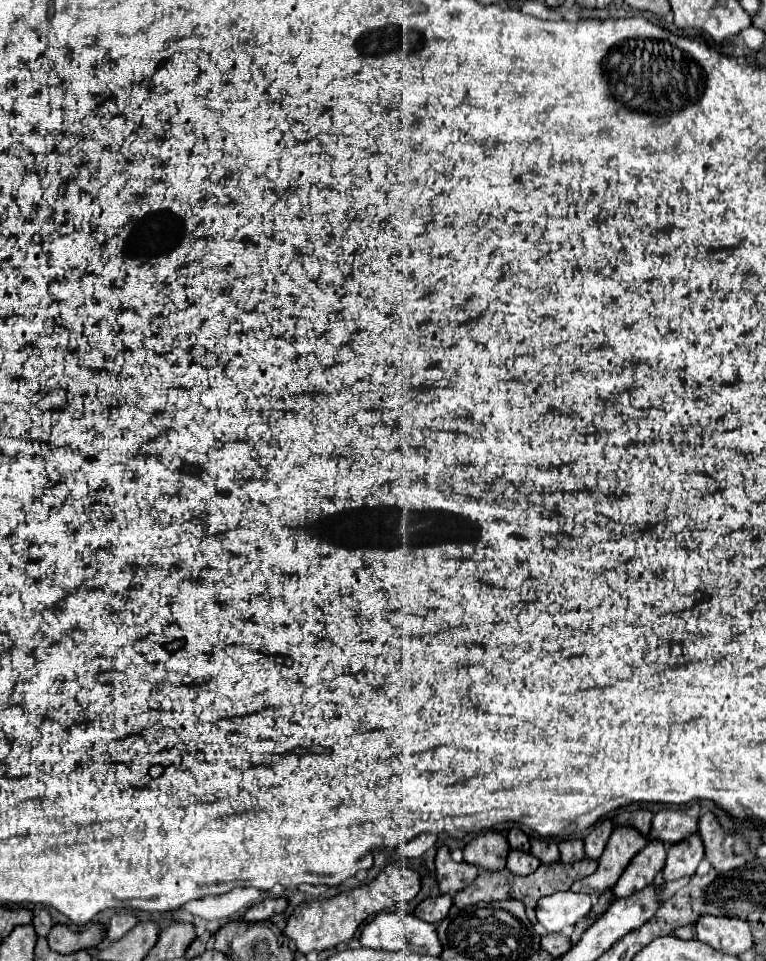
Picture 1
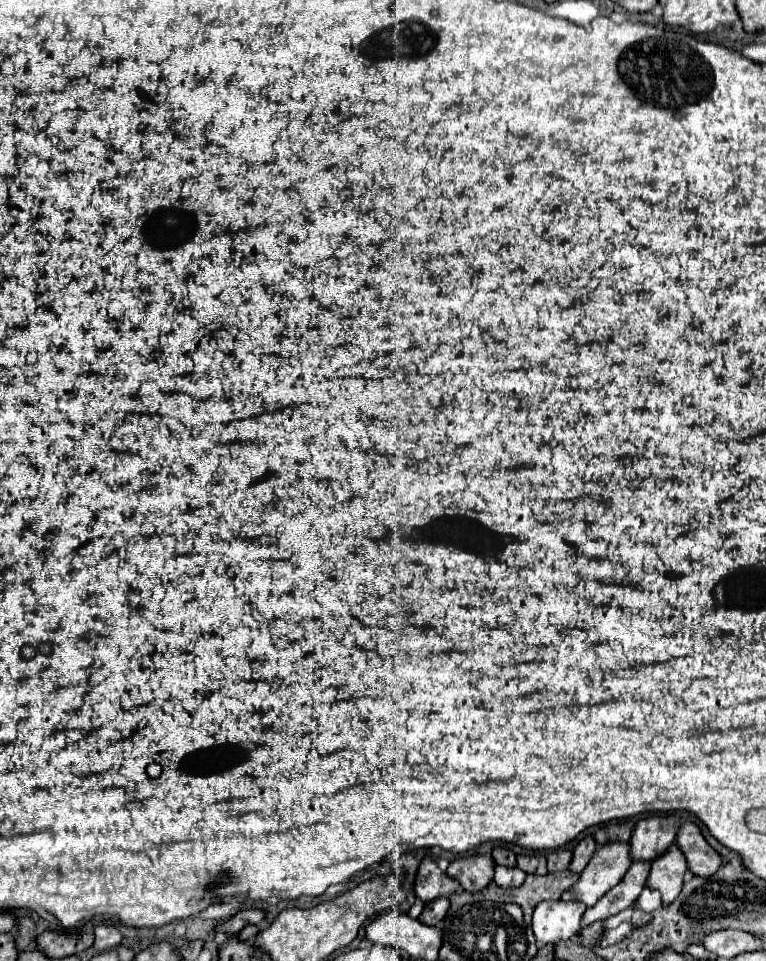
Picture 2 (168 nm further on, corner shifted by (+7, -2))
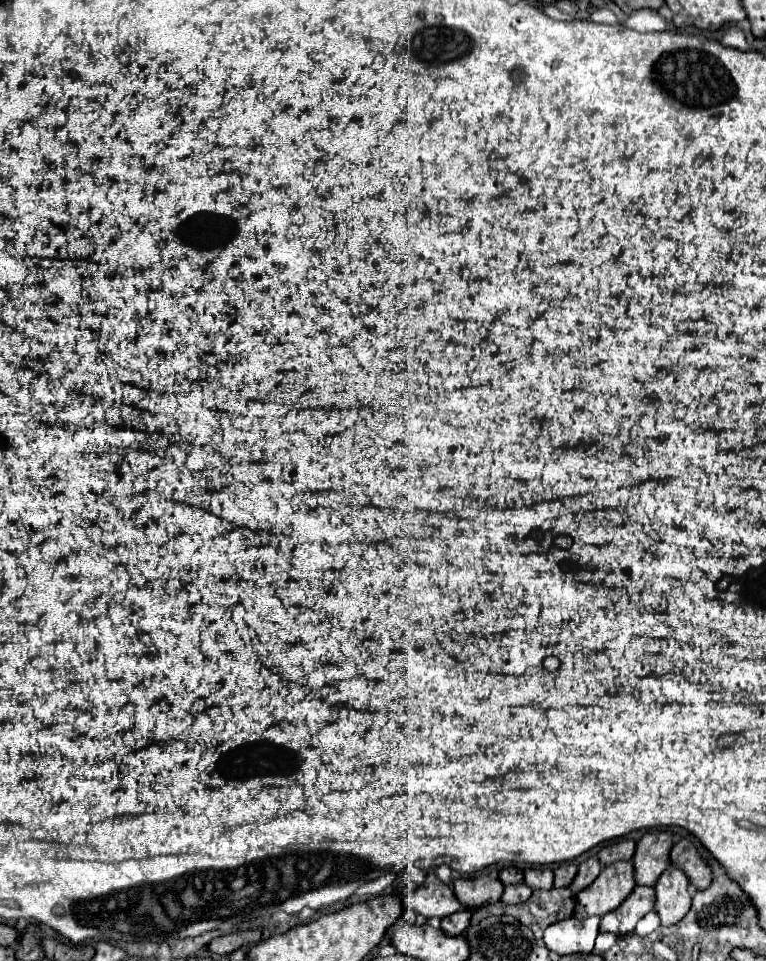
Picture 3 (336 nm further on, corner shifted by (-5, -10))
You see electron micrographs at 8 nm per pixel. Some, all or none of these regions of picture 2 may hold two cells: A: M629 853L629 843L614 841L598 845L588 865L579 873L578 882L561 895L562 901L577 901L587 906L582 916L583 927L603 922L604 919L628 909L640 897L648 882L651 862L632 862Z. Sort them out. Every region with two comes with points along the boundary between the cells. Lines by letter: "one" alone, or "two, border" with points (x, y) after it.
A: two, border (632, 862), (621, 879), (591, 906), (587, 907)

